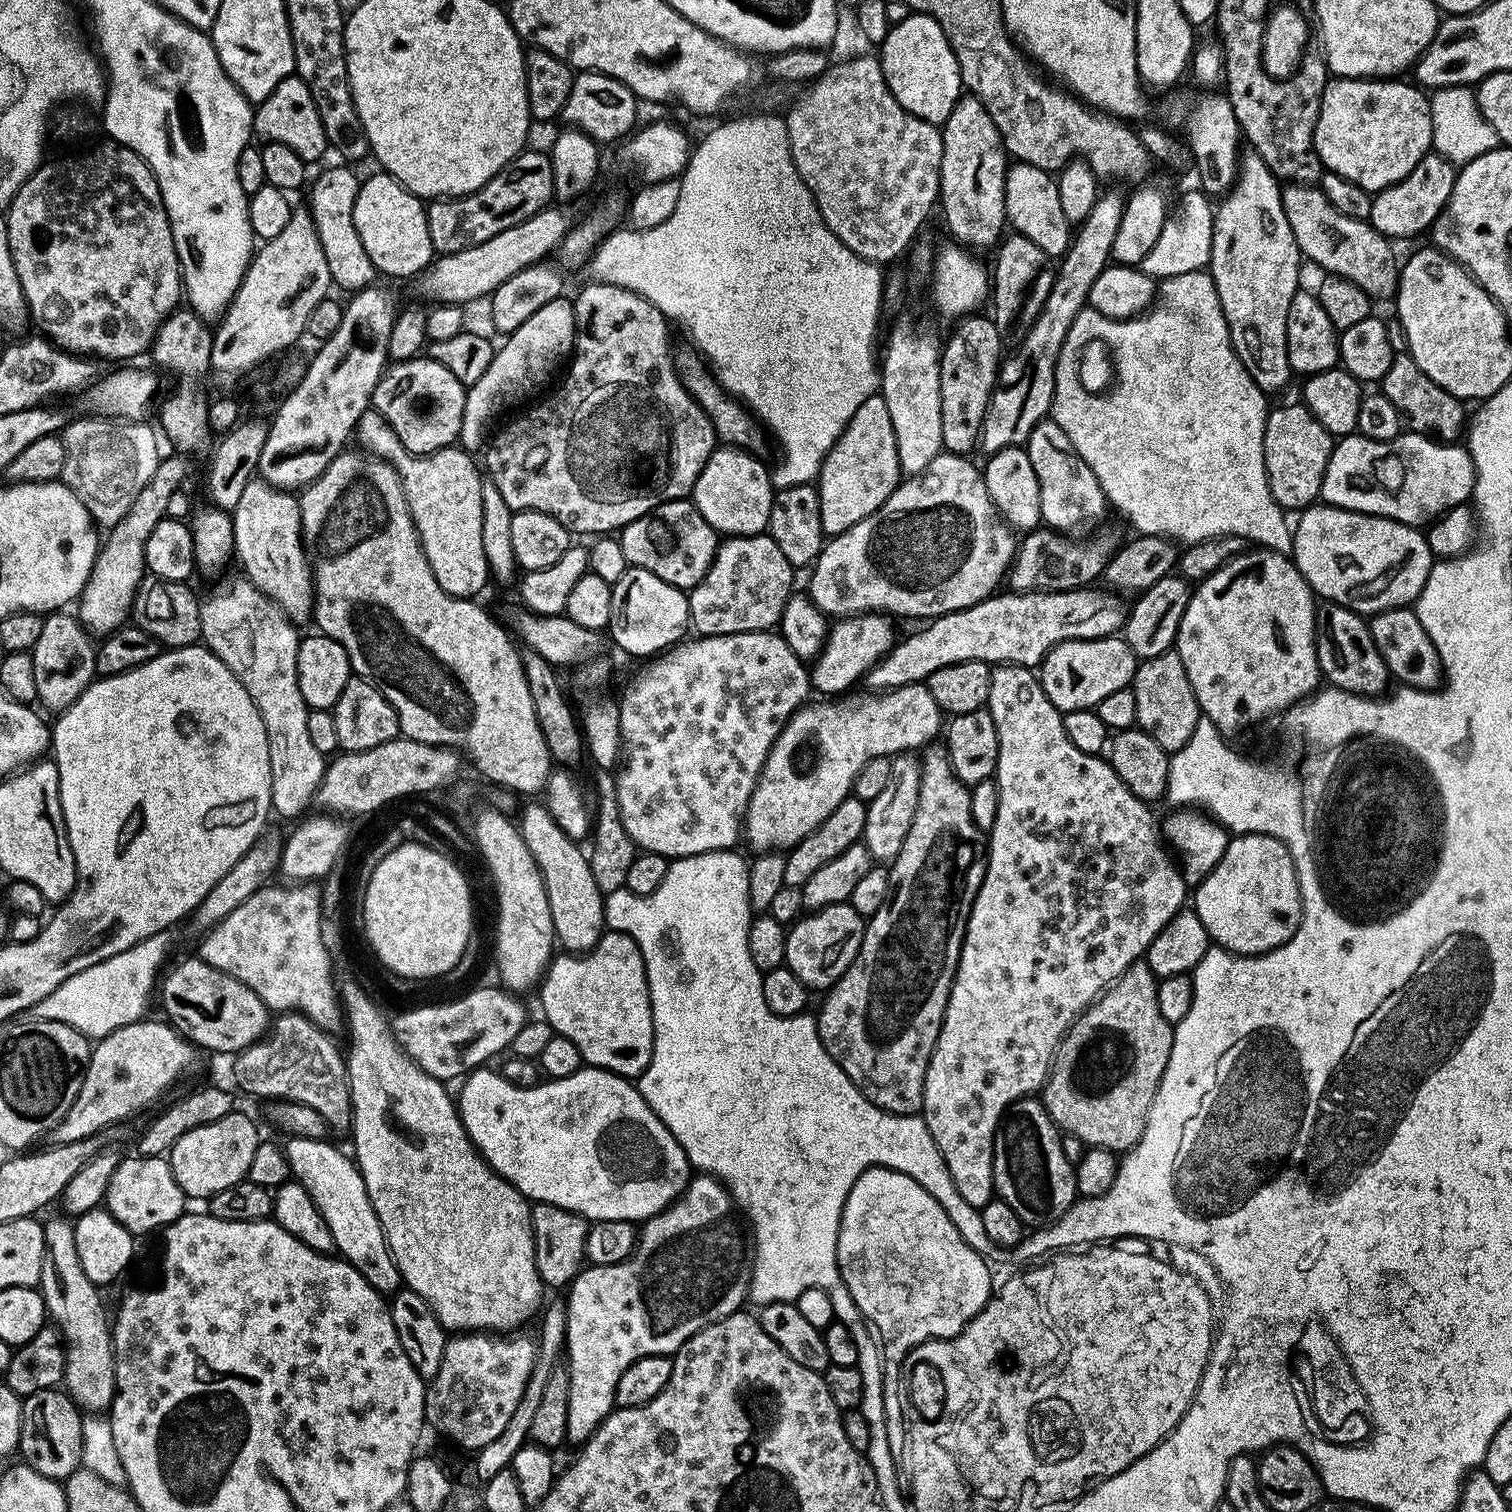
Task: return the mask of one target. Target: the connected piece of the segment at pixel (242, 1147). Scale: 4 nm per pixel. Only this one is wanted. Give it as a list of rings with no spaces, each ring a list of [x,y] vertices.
[[[230,1111],[218,1118],[218,1122],[198,1126],[178,1138],[170,1153],[172,1173],[181,1185],[193,1184],[201,1192],[201,1197],[210,1197],[218,1190],[226,1190],[226,1186],[234,1186],[247,1177],[250,1158],[254,1158],[254,1150],[261,1143],[262,1136],[255,1122],[244,1112]]]

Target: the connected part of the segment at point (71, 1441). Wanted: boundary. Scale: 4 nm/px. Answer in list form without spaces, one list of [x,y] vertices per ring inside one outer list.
[[[54,1387],[23,1397],[18,1452],[24,1455],[23,1463],[27,1467],[57,1482],[67,1480],[81,1467],[84,1458],[84,1420],[81,1409],[67,1391]]]

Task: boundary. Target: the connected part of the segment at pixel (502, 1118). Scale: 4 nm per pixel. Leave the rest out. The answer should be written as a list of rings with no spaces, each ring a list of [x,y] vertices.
[[[481,1066],[465,1075],[460,1088],[460,1100],[458,1096],[458,1111],[460,1121],[468,1131],[468,1137],[472,1139],[472,1144],[480,1151],[480,1157],[489,1164],[499,1176],[506,1182],[510,1182],[522,1195],[528,1197],[529,1201],[541,1204],[553,1204],[562,1210],[570,1210],[574,1214],[584,1217],[589,1222],[598,1220],[630,1220],[633,1222],[643,1222],[652,1216],[664,1211],[675,1202],[680,1193],[683,1192],[690,1179],[690,1165],[682,1146],[666,1130],[663,1122],[656,1117],[654,1110],[642,1098],[639,1087],[631,1079],[619,1076],[613,1072],[607,1072],[605,1068],[594,1068],[585,1066],[579,1068],[570,1078],[558,1078],[557,1080],[548,1078],[543,1082],[530,1086],[529,1088],[519,1088],[506,1078],[500,1075],[499,1071],[491,1067]]]

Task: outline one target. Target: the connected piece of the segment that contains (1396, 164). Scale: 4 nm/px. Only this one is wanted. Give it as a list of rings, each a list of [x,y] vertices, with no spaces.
[[[1342,76],[1329,81],[1318,96],[1320,113],[1314,130],[1321,165],[1373,194],[1402,182],[1433,147],[1429,97],[1415,83],[1403,84],[1400,78]]]

